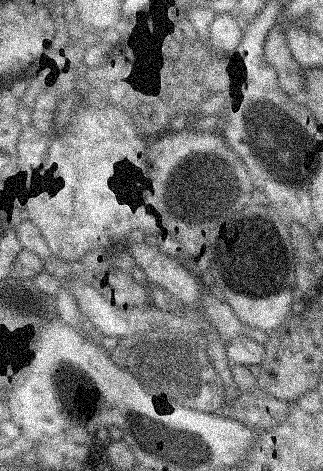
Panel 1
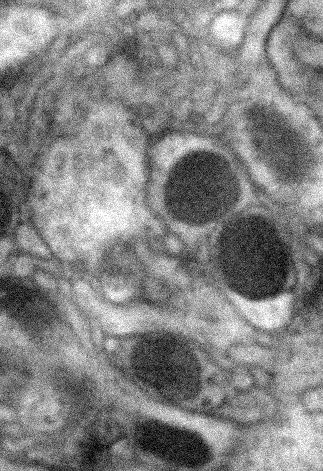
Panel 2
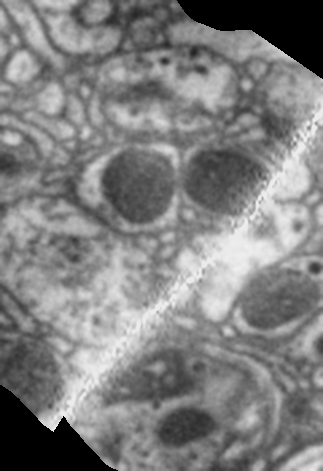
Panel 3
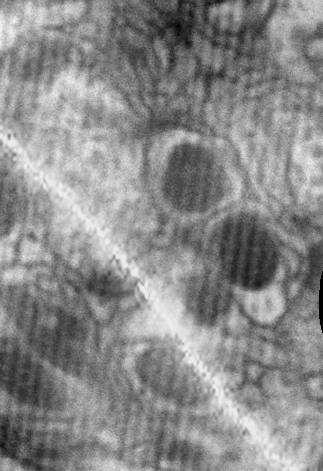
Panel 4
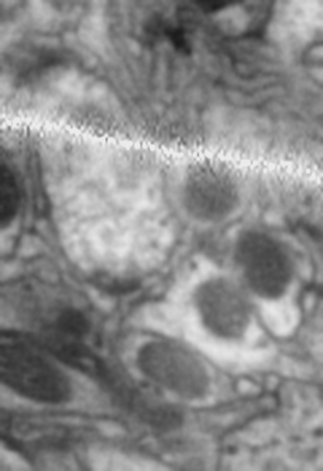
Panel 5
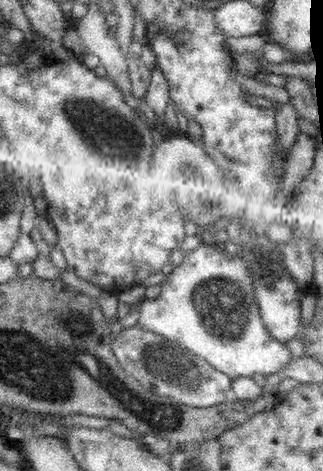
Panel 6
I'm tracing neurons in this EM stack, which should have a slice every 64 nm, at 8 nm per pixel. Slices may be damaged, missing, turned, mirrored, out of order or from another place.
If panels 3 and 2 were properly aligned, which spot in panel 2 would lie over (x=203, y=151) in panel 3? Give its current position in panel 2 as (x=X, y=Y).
(x=265, y=223)

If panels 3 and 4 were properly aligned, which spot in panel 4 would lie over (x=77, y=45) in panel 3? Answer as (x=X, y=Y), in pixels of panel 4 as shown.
(x=274, y=50)

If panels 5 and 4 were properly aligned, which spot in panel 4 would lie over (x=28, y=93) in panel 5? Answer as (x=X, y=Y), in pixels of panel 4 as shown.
(x=30, y=84)

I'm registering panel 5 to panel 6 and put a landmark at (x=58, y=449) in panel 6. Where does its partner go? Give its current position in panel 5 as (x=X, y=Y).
(x=59, y=450)

